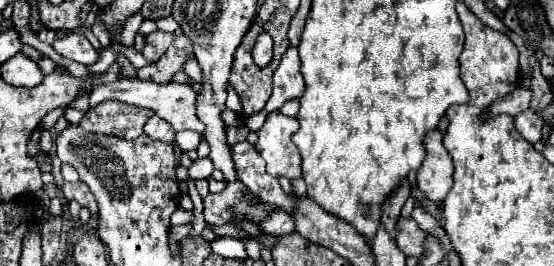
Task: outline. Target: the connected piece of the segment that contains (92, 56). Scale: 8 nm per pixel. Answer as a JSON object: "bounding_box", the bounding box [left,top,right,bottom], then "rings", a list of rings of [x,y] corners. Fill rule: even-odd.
{"bounding_box":[53,33,99,65],"rings":[[[73,33],[65,39],[57,39],[53,43],[53,49],[57,53],[61,53],[63,57],[69,57],[83,65],[91,65],[91,63],[99,61],[99,53],[93,49],[93,45],[87,41],[87,37],[83,33]]]}

